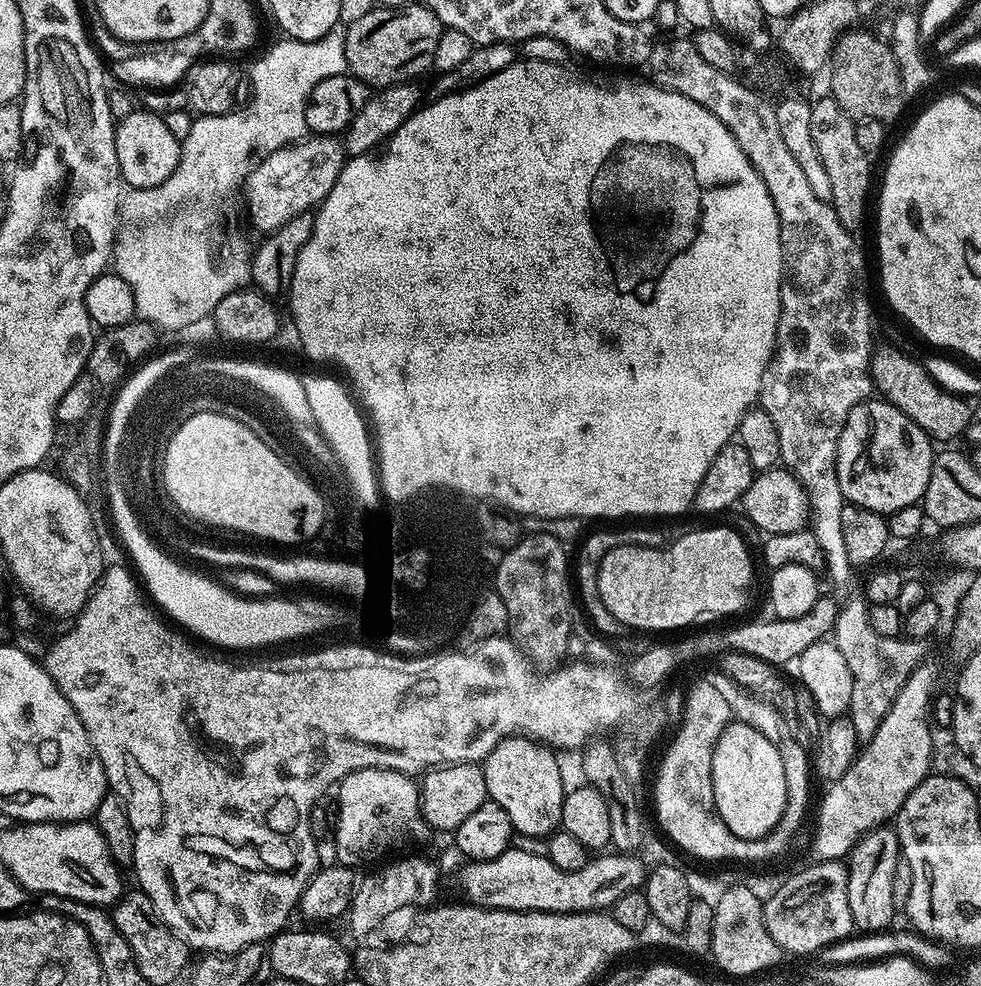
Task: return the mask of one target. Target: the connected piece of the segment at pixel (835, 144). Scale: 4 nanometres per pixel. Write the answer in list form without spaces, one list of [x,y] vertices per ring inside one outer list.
[[[824,94],[820,101],[815,101],[810,110],[810,134],[814,137],[814,146],[818,146],[818,158],[822,158],[822,166],[826,166],[826,174],[830,178],[832,208],[838,214],[838,222],[842,222],[844,229],[850,233],[859,233],[864,224],[864,211],[868,208],[868,187],[872,184],[873,161],[858,146],[858,134],[853,117],[849,116],[831,95]]]

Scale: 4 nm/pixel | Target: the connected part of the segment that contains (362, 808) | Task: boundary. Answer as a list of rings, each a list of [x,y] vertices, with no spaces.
[[[367,768],[352,772],[338,785],[340,791],[340,813],[334,820],[334,840],[336,836],[336,857],[341,864],[357,866],[363,860],[383,861],[391,848],[399,844],[412,844],[430,832],[428,823],[420,813],[420,789],[417,781],[407,772],[395,772],[389,768]]]

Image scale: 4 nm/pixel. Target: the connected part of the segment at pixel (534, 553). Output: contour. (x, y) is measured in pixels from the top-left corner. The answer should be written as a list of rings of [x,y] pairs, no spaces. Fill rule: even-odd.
[[[548,533],[521,535],[514,547],[507,549],[496,568],[494,589],[502,602],[506,602],[508,632],[517,648],[537,669],[555,670],[565,663],[568,656],[568,640],[574,633],[572,627],[572,596],[574,600],[574,580],[570,575],[570,560],[564,553],[565,546],[558,537]]]

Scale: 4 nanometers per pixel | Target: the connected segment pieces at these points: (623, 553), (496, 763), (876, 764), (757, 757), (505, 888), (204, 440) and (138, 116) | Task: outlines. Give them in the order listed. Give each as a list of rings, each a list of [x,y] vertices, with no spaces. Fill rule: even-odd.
[[[700,528],[697,532],[688,532],[685,536],[674,539],[663,548],[644,548],[642,545],[622,545],[606,554],[602,558],[600,569],[598,570],[598,594],[614,614],[617,625],[628,628],[645,628],[648,632],[668,632],[671,628],[684,628],[687,624],[695,622],[699,616],[728,616],[731,612],[740,612],[748,604],[748,591],[752,588],[752,556],[748,553],[748,548],[744,545],[744,540],[732,528]]]
[[[521,734],[506,736],[496,743],[491,753],[482,761],[488,799],[498,802],[506,814],[510,814],[510,822],[517,833],[524,836],[547,837],[561,827],[565,792],[562,788],[561,775],[558,774],[555,762],[555,751],[539,740]]]
[[[928,662],[921,663],[919,668],[915,668],[912,671],[910,678],[902,686],[902,690],[896,695],[896,701],[890,706],[890,710],[886,714],[886,718],[882,718],[882,726],[878,726],[878,730],[874,734],[874,738],[870,738],[866,743],[859,749],[858,755],[854,763],[846,770],[846,774],[842,774],[842,778],[831,781],[827,785],[828,793],[820,800],[820,813],[816,816],[816,833],[812,836],[812,857],[813,861],[819,862],[821,860],[839,860],[843,861],[845,857],[851,853],[852,849],[856,847],[865,835],[871,830],[877,829],[881,826],[887,825],[898,813],[902,802],[906,802],[906,798],[912,791],[914,791],[921,782],[927,778],[930,774],[932,765],[932,735],[934,733],[933,725],[930,723],[930,705],[933,703],[934,691],[932,692],[932,686],[935,684],[936,672],[928,665]]]
[[[733,722],[725,726],[714,746],[712,785],[718,814],[735,836],[744,840],[756,840],[776,829],[786,806],[786,770],[782,770],[782,754],[778,754],[769,736],[763,736],[750,724]]]
[[[509,846],[498,858],[473,860],[459,869],[460,888],[464,891],[463,899],[478,908],[501,908],[511,912],[599,912],[611,909],[618,898],[627,892],[635,892],[646,879],[645,861],[636,854],[613,854],[614,856],[597,855],[589,859],[582,870],[558,870],[547,855],[527,852],[524,848]]]
[[[200,413],[185,421],[181,430],[169,439],[164,458],[164,488],[168,497],[192,519],[217,530],[230,528],[248,536],[259,536],[276,546],[307,545],[319,525],[320,499],[297,479],[293,465],[287,464],[254,429],[218,413]]]
[[[137,110],[116,124],[116,153],[121,181],[129,189],[162,186],[180,161],[181,141],[170,134],[163,115],[151,110]]]

